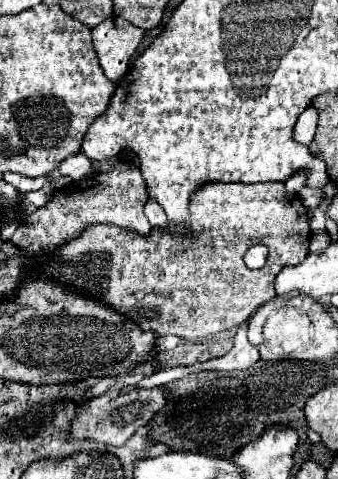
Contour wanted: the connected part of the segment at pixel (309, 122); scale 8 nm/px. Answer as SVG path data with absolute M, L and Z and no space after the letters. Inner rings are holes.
M311 105L307 107L299 119L297 119L297 125L295 125L295 141L303 143L303 145L309 145L313 141L313 135L315 135L315 129L317 129L317 109Z

